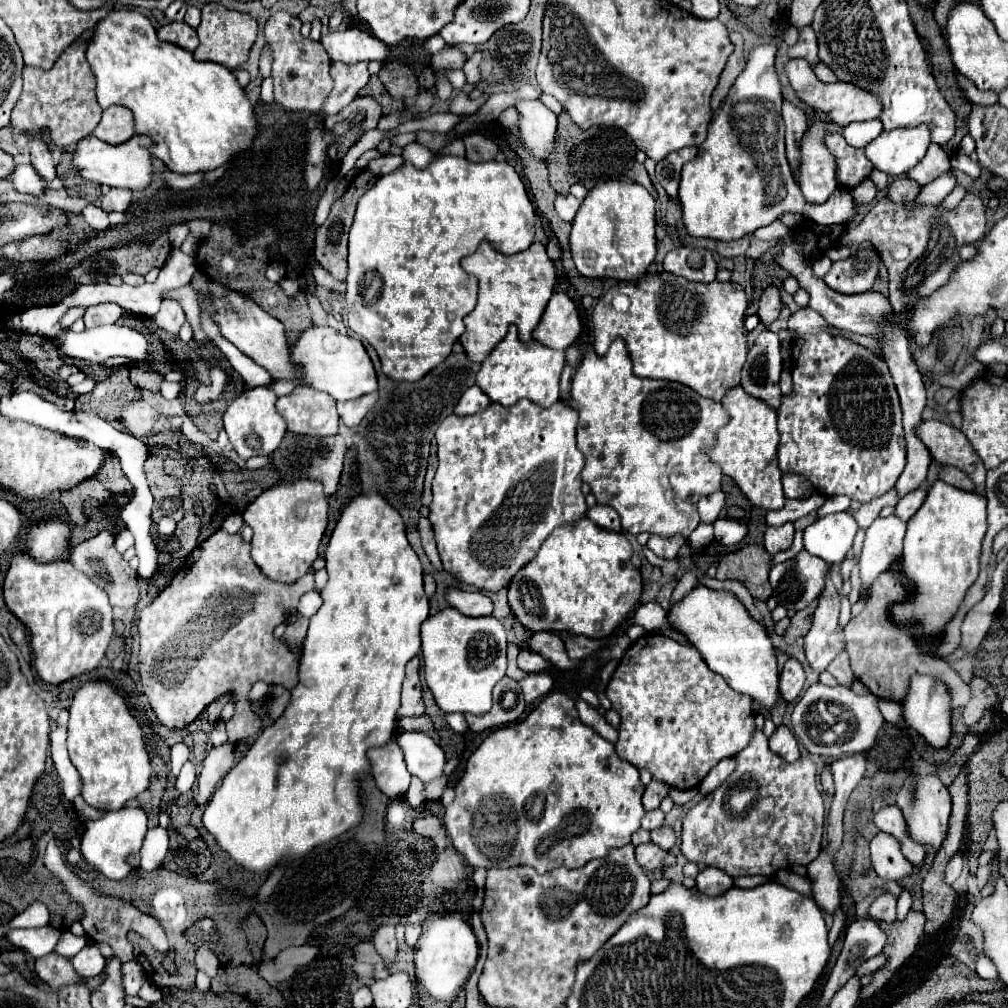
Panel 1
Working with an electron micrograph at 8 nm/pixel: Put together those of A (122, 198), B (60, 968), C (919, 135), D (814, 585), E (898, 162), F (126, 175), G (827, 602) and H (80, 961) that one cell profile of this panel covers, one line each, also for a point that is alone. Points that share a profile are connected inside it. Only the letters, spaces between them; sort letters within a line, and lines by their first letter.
A
B
C E
D
F
G
H

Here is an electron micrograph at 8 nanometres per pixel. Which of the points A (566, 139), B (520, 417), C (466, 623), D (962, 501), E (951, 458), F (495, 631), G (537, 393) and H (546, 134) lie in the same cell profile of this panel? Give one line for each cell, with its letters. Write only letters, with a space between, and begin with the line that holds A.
A
B
C F
D
E
G
H

